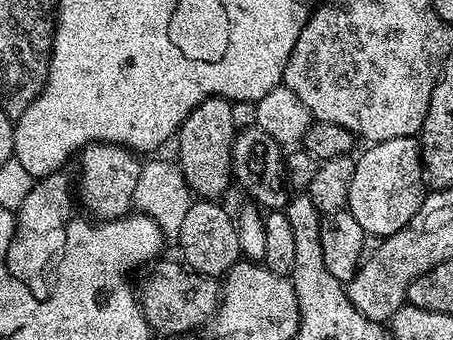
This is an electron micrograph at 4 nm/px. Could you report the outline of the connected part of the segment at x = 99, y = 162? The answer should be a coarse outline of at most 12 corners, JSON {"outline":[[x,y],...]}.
{"outline":[[114,143],[81,148],[75,195],[97,221],[124,219],[142,160]]}

